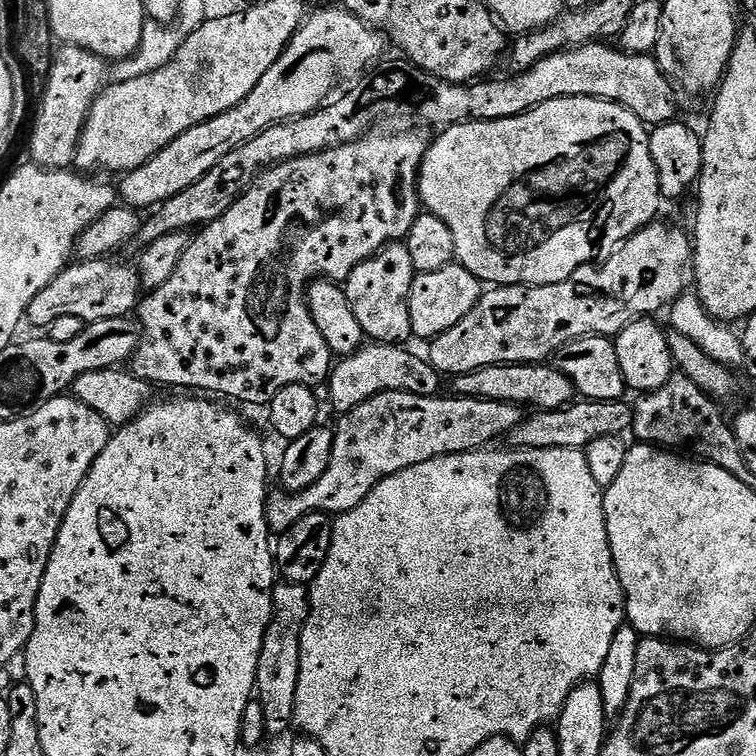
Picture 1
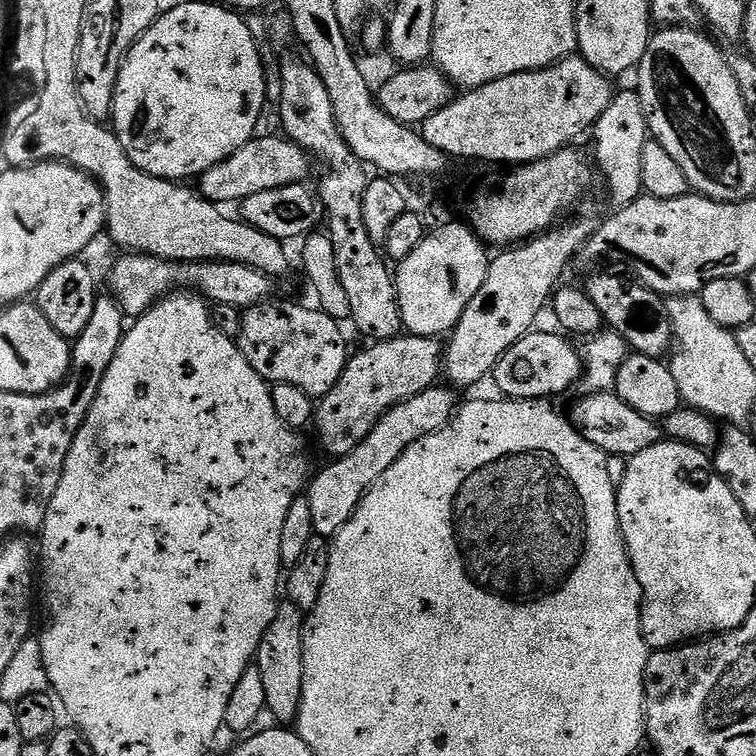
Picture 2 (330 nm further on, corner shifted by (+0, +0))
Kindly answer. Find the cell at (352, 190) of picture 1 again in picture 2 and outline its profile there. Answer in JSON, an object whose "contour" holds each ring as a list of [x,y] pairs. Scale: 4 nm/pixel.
{"contour":[[[263,300],[243,313],[238,343],[246,362],[269,385],[298,386],[307,396],[323,398],[342,378],[350,349],[344,341],[341,325],[320,311],[319,307],[303,308],[288,300]]]}

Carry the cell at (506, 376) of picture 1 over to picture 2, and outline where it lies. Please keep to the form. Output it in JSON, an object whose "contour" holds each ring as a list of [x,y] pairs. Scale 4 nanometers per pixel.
{"contour":[[[440,387],[427,388],[422,390],[422,394],[414,394],[414,398],[406,398],[406,402],[398,402],[398,406],[382,414],[374,430],[370,430],[370,434],[366,434],[362,442],[358,442],[358,446],[349,456],[333,459],[328,462],[332,464],[326,465],[317,476],[315,473],[311,477],[306,498],[310,502],[310,512],[314,517],[315,535],[325,538],[335,536],[338,530],[342,530],[342,526],[346,526],[346,522],[350,522],[354,510],[368,493],[371,484],[378,482],[378,478],[382,478],[382,474],[386,474],[386,470],[390,470],[390,466],[398,462],[403,452],[414,446],[414,442],[452,423],[458,407],[455,396],[457,393],[451,387]]]}

